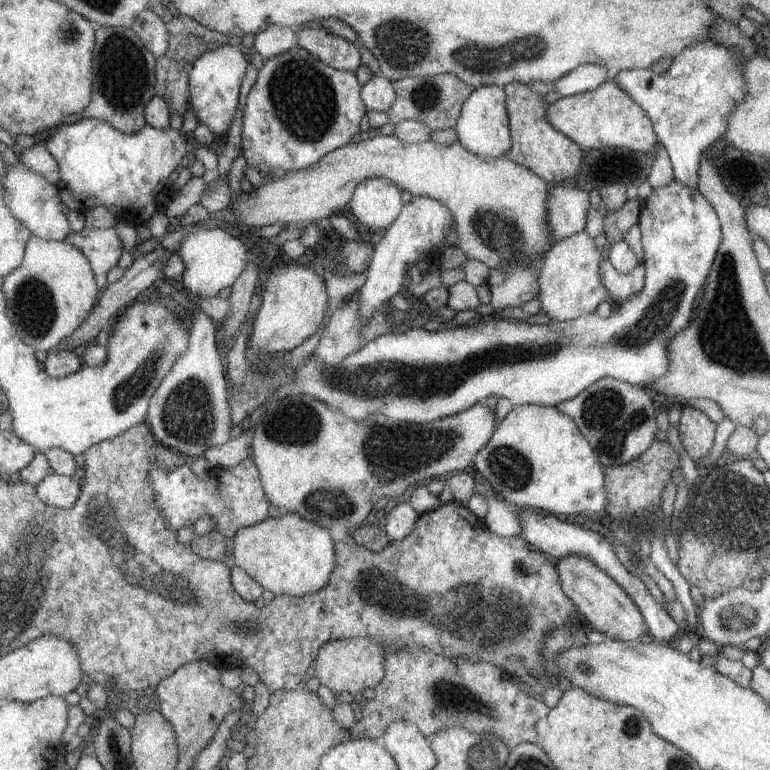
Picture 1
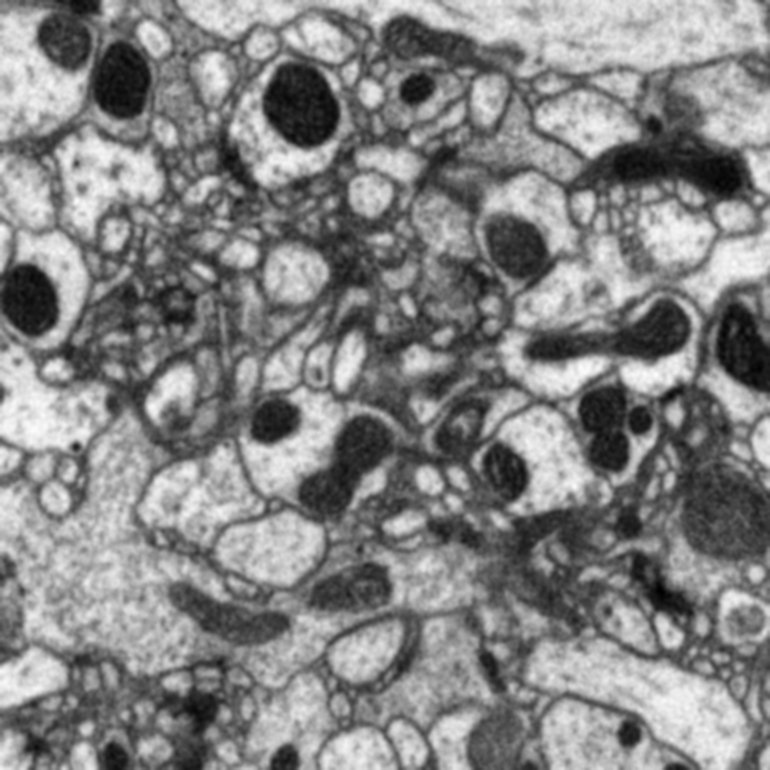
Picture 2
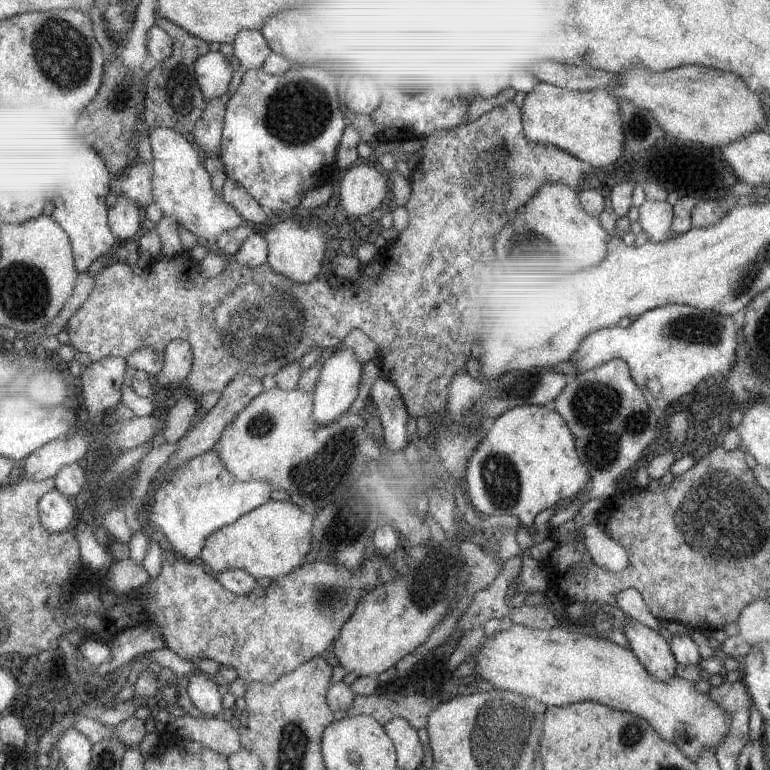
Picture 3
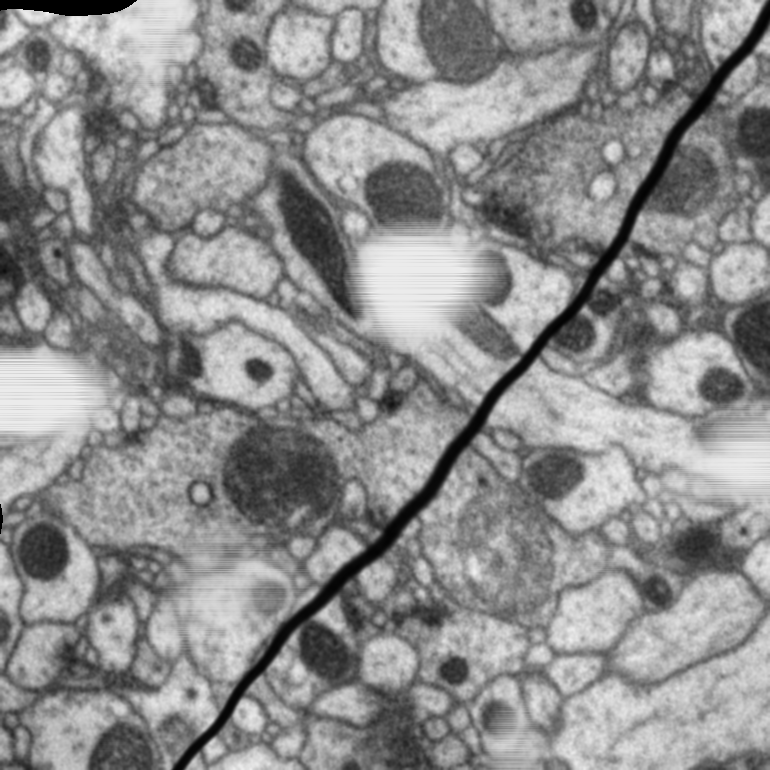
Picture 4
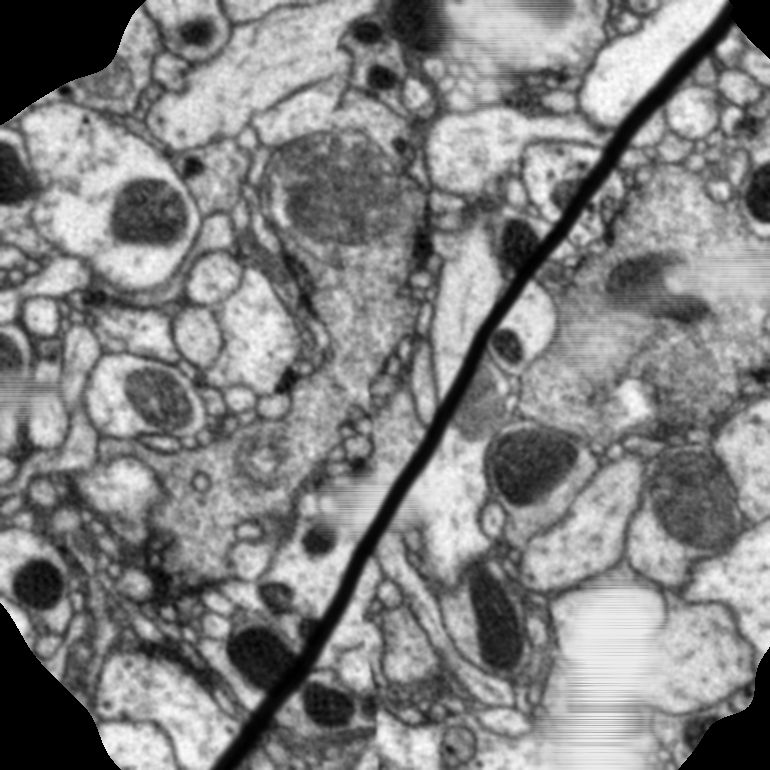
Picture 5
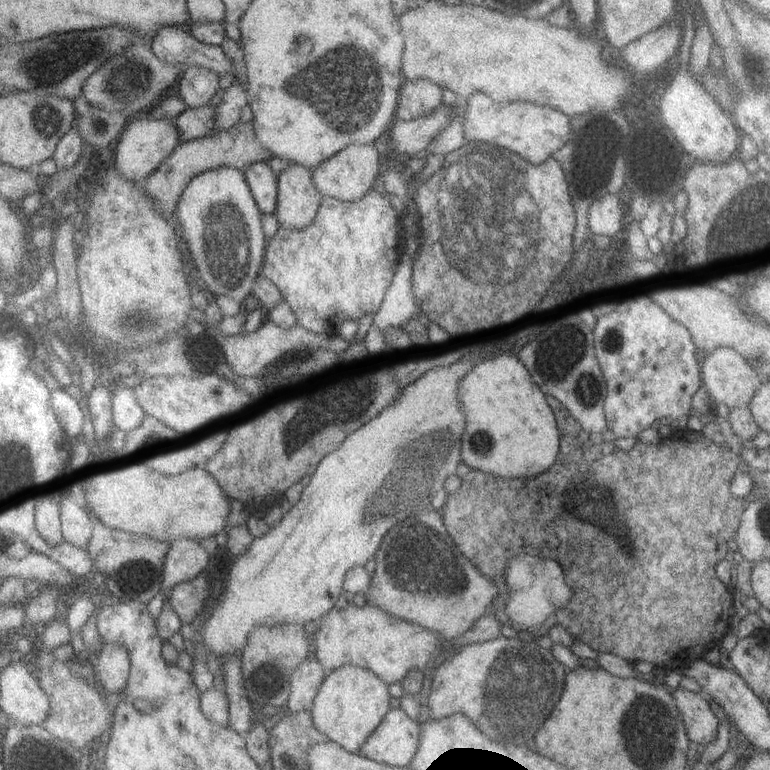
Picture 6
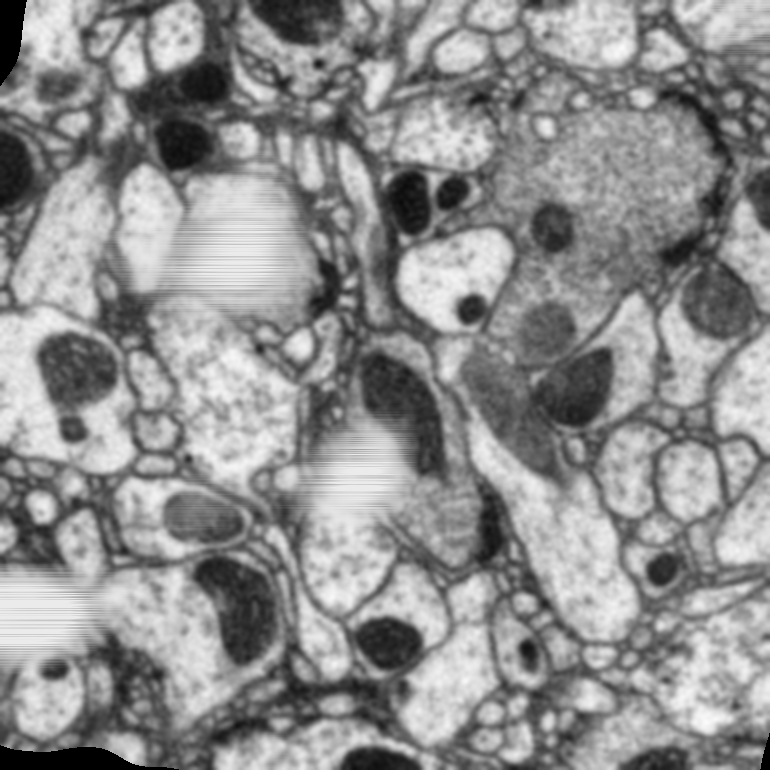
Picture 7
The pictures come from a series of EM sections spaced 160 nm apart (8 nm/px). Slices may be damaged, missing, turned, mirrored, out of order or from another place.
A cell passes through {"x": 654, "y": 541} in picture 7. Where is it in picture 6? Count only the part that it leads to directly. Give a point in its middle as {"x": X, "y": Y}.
{"x": 305, "y": 681}

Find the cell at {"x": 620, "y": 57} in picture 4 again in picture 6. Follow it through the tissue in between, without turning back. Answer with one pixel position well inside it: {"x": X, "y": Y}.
{"x": 701, "y": 725}

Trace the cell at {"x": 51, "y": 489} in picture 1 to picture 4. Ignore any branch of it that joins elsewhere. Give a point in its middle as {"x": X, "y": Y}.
{"x": 35, "y": 309}

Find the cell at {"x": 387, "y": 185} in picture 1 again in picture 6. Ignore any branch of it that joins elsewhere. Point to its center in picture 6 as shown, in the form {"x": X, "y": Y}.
{"x": 348, "y": 175}

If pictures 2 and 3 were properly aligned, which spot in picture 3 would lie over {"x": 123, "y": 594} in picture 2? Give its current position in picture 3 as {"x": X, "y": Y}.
{"x": 123, "y": 594}

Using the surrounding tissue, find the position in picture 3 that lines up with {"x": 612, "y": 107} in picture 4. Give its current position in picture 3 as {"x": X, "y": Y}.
{"x": 644, "y": 634}

